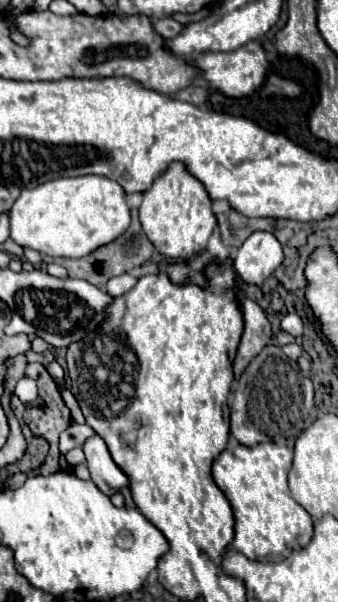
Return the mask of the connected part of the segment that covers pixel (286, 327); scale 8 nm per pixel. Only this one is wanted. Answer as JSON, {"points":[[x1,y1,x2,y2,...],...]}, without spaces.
{"points":[[287,314,281,321,281,329,293,335,294,337,301,336,303,334,303,322,301,318,296,314]]}

